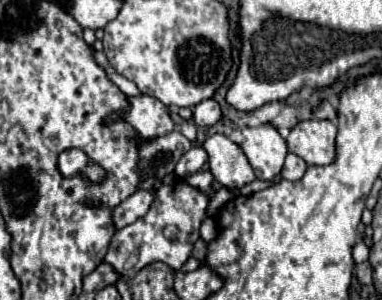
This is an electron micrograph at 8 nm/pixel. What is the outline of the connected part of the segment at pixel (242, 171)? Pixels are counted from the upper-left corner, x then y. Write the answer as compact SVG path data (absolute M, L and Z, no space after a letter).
M216 133L208 137L204 141L204 149L208 153L208 163L214 179L218 179L226 189L236 189L256 179L242 149L226 135Z

